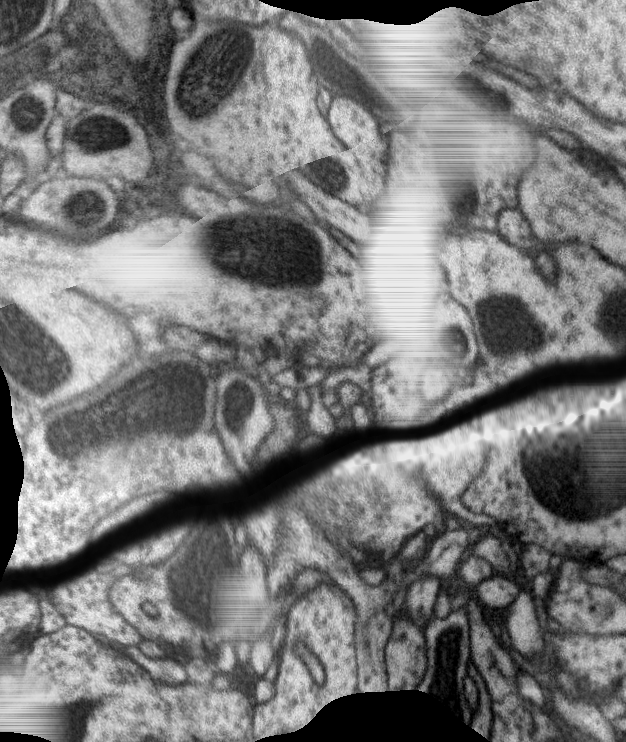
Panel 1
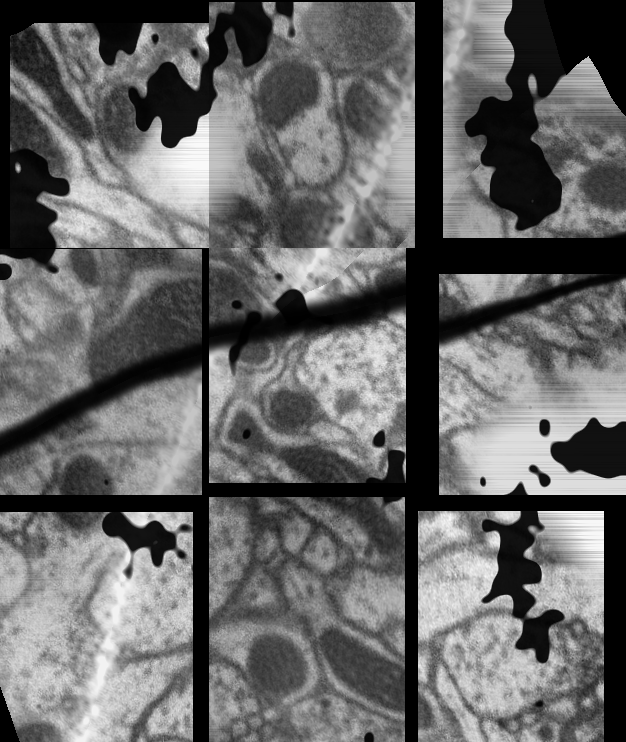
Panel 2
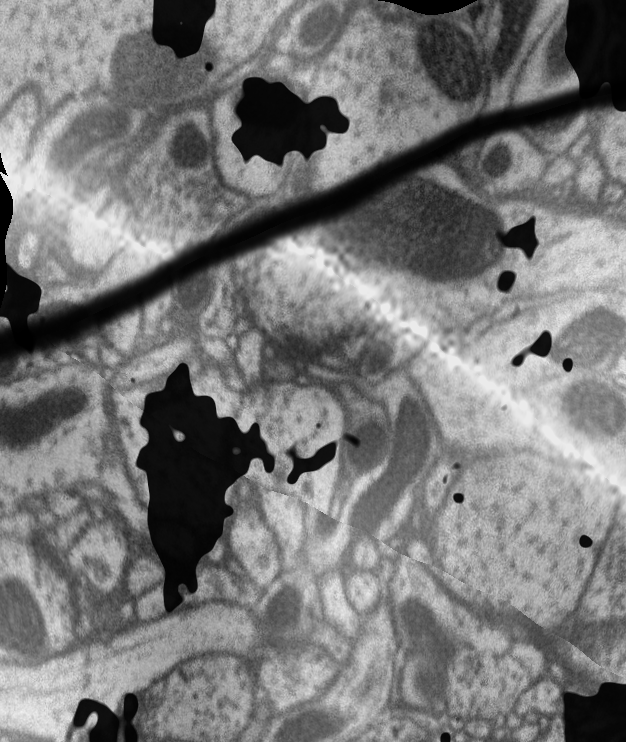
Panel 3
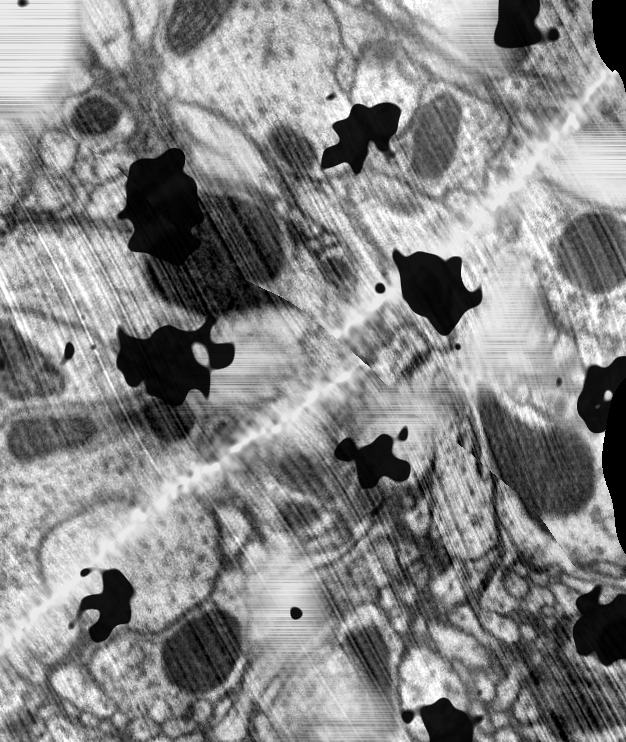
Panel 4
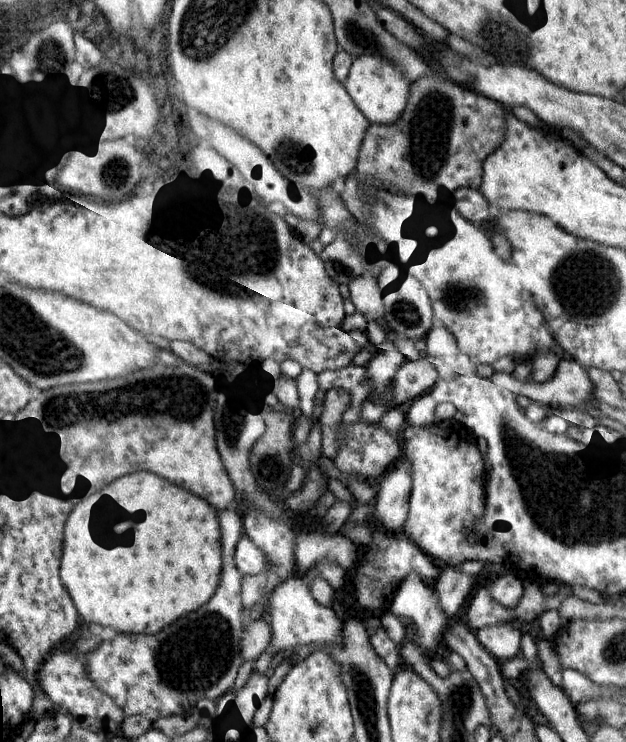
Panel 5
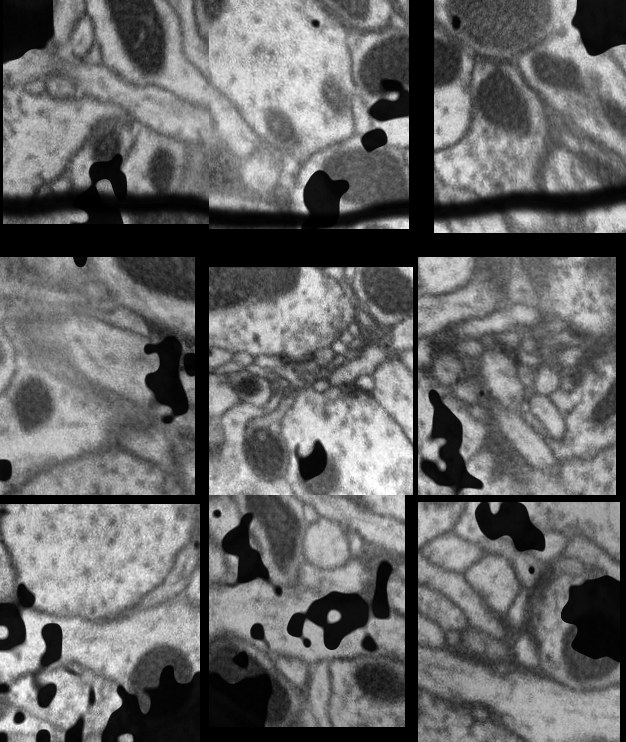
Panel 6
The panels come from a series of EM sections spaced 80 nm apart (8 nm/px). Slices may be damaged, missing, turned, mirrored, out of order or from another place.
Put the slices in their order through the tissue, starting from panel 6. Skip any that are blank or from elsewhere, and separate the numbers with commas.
6, 2, 3, 4, 5, 1

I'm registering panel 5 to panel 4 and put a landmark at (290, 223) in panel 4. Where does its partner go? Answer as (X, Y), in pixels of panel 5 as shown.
(291, 224)

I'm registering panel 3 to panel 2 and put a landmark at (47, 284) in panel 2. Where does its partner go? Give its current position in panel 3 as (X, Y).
(529, 168)

